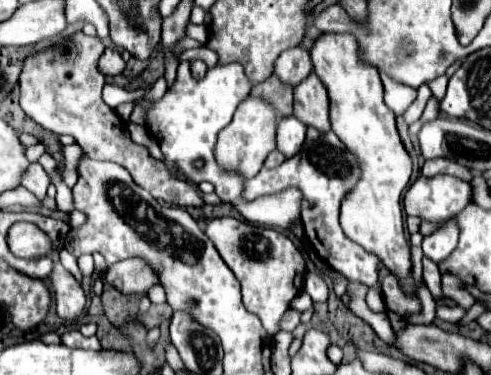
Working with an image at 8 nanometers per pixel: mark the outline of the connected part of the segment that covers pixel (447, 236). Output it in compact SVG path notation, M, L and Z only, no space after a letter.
M446 226L446 230L436 230L434 234L426 236L422 242L422 250L432 262L440 264L454 252L456 244L458 244L458 230L454 230L454 226Z

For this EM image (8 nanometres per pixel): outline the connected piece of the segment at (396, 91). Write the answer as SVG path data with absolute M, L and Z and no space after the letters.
M380 74L382 78L382 84L384 84L384 100L386 100L386 106L390 110L394 110L396 116L400 116L416 98L416 90L406 86L406 84L400 84L396 80L392 80L388 74Z

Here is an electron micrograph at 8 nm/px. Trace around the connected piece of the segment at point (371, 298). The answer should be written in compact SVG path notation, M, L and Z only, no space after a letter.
M369 288L366 295L366 303L368 307L375 313L383 312L385 310L385 304L382 298L382 292L379 289Z

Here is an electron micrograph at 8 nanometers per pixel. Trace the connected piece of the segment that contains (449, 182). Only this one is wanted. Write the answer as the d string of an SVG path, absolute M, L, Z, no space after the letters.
M454 176L416 180L404 194L404 210L418 218L452 218L470 200L470 184Z

